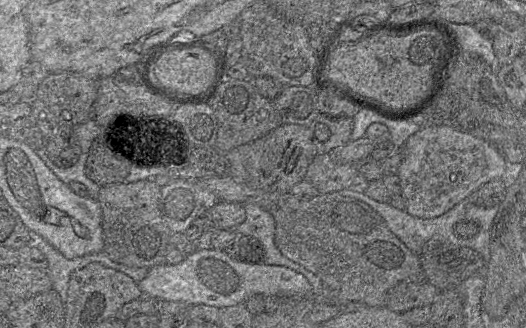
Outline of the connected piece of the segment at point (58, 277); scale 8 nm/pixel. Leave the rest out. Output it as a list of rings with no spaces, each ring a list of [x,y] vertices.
[[[29,231],[27,245],[39,249],[46,256],[47,272],[51,278],[53,289],[59,294],[63,304],[67,299],[67,290],[72,272],[93,262],[122,273],[129,267],[112,261],[103,251],[74,259],[65,258],[49,242],[33,231]]]

